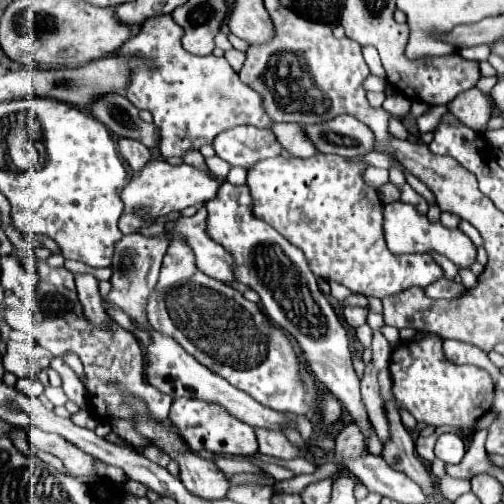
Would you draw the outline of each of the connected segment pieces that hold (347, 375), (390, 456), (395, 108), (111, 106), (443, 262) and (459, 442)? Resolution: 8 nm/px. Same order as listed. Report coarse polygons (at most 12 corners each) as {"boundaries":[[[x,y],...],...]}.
{"boundaries":[[[220,184],[208,234],[298,340],[316,380],[372,424],[348,336],[302,250]],[[388,368],[378,374],[392,438],[384,458],[432,498],[436,484],[392,402]],[[402,94],[384,100],[382,108],[396,118],[410,114],[410,98]],[[120,94],[98,98],[90,112],[116,136],[160,146],[156,124]],[[430,254],[442,268],[444,278],[454,280],[458,268],[448,262],[440,258],[440,254]],[[440,434],[434,454],[446,464],[464,458],[464,440]]]}

